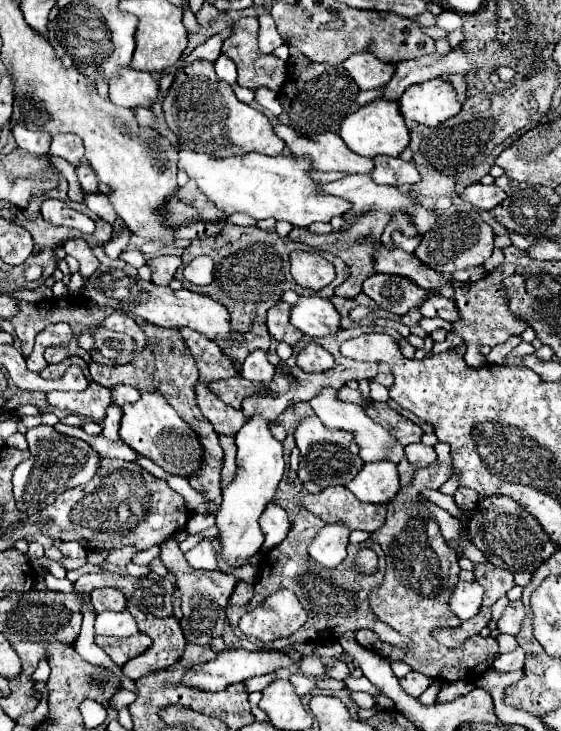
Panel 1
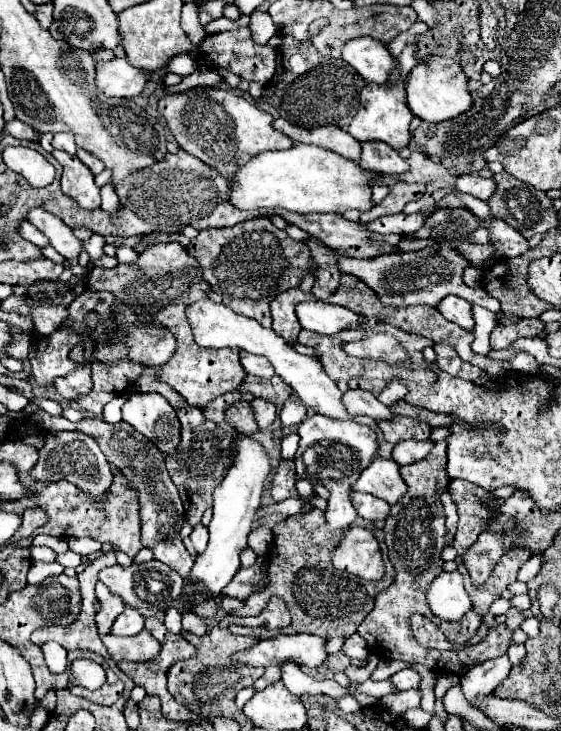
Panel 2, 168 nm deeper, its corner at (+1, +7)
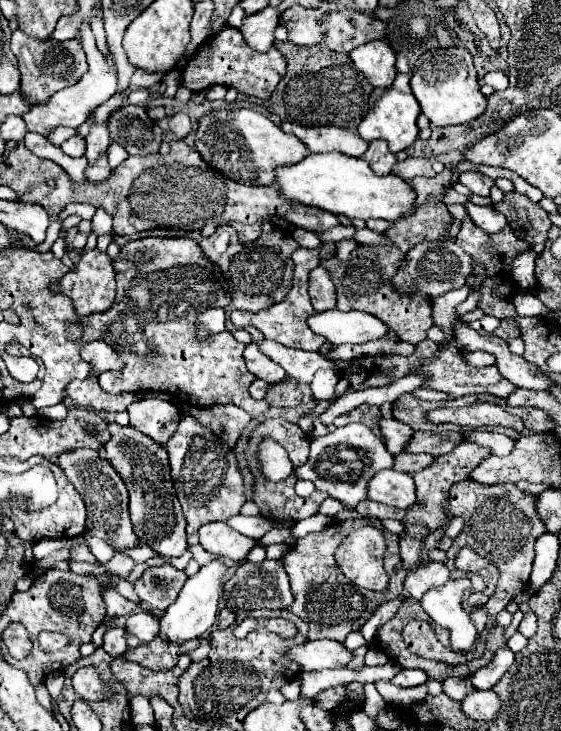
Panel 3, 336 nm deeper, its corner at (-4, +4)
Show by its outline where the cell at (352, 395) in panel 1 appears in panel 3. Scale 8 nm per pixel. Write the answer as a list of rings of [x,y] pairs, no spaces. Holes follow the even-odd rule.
[[[380,418],[380,432],[384,434],[386,448],[392,454],[398,454],[400,450],[404,450],[404,444],[408,444],[408,440],[412,438],[412,430],[396,418],[388,418],[388,420]]]

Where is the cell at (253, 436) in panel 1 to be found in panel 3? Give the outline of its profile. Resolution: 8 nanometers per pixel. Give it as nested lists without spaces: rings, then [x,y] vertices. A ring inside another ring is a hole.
[[[212,560],[210,564],[202,566],[200,572],[192,578],[186,580],[184,588],[180,590],[176,602],[166,610],[166,614],[162,616],[162,624],[160,624],[160,636],[168,638],[170,642],[184,642],[190,638],[200,638],[202,634],[206,634],[210,630],[210,626],[216,620],[218,614],[218,602],[222,596],[222,586],[224,586],[224,576],[226,576],[226,566],[220,560]]]

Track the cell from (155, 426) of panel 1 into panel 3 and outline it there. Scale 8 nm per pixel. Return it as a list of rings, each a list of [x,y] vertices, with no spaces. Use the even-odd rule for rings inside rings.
[[[144,398],[134,402],[132,406],[128,406],[128,414],[130,414],[130,426],[148,434],[162,446],[174,436],[180,422],[178,408],[172,402],[158,398],[156,400]]]

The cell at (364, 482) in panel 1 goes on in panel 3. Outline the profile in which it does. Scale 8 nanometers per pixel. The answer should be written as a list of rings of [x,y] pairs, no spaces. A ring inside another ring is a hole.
[[[380,470],[368,482],[368,500],[382,502],[394,508],[408,508],[416,502],[414,480],[410,474],[396,470]]]

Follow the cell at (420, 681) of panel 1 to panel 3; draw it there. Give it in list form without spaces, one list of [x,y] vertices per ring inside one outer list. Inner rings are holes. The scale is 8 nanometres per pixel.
[[[402,670],[398,672],[390,682],[394,686],[402,686],[402,688],[410,688],[410,686],[420,686],[428,680],[424,670]]]

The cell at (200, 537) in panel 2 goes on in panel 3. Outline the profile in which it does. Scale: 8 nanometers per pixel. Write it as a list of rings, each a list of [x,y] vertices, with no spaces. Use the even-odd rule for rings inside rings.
[[[226,522],[204,524],[198,530],[198,534],[200,534],[200,544],[204,550],[232,558],[232,560],[242,560],[250,552],[250,548],[256,546],[256,540],[232,530]]]

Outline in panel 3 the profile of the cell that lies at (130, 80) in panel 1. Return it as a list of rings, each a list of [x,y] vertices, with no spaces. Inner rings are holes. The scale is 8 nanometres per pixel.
[[[84,28],[82,32],[82,46],[84,46],[84,52],[88,56],[88,64],[90,64],[90,70],[82,76],[82,80],[78,80],[74,86],[70,88],[64,88],[60,92],[56,92],[46,104],[38,104],[34,106],[30,112],[26,112],[22,118],[24,122],[28,124],[28,130],[30,132],[38,132],[42,136],[46,136],[52,128],[56,126],[70,126],[70,128],[76,128],[80,126],[100,104],[104,104],[110,96],[114,96],[116,88],[118,88],[118,74],[116,74],[116,68],[114,64],[110,64],[106,60],[106,56],[96,48],[96,42],[94,42],[94,34],[90,28]]]

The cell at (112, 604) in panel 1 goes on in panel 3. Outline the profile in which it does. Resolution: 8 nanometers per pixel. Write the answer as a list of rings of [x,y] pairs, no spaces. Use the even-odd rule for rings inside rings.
[[[112,624],[106,632],[104,632],[104,638],[102,638],[102,648],[112,656],[116,658],[118,654],[122,654],[126,650],[126,638],[124,638],[124,628]]]

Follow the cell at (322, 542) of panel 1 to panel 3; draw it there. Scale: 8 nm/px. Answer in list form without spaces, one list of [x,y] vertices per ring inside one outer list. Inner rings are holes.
[[[348,424],[328,432],[326,436],[310,438],[310,456],[304,466],[294,470],[300,480],[310,480],[318,490],[328,492],[332,498],[354,510],[366,498],[368,480],[382,468],[392,468],[394,456],[386,450],[384,442],[364,424]]]

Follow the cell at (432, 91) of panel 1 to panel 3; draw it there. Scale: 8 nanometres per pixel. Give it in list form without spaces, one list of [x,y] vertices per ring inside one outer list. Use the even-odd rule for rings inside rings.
[[[436,48],[422,54],[414,64],[410,86],[422,108],[422,114],[428,116],[434,126],[470,122],[486,108],[486,96],[480,92],[472,56],[466,48]]]

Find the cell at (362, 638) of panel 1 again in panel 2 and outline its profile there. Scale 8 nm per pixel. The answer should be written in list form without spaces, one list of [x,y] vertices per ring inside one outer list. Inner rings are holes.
[[[437,441],[429,453],[419,463],[401,467],[401,477],[407,483],[407,493],[399,503],[391,507],[391,517],[385,519],[385,543],[389,547],[389,559],[397,571],[395,583],[377,595],[373,611],[363,619],[359,625],[359,635],[367,641],[367,647],[373,655],[379,659],[397,659],[397,661],[409,661],[409,663],[421,663],[429,667],[435,673],[451,671],[453,675],[463,675],[469,669],[487,661],[495,659],[499,655],[507,653],[507,647],[511,645],[513,631],[501,623],[491,629],[491,633],[481,643],[468,645],[467,649],[459,651],[435,651],[421,647],[415,637],[411,635],[411,629],[407,625],[407,617],[413,613],[431,613],[425,597],[427,585],[443,571],[441,561],[441,549],[445,547],[445,513],[441,505],[441,494],[449,485],[447,477],[447,443]]]

